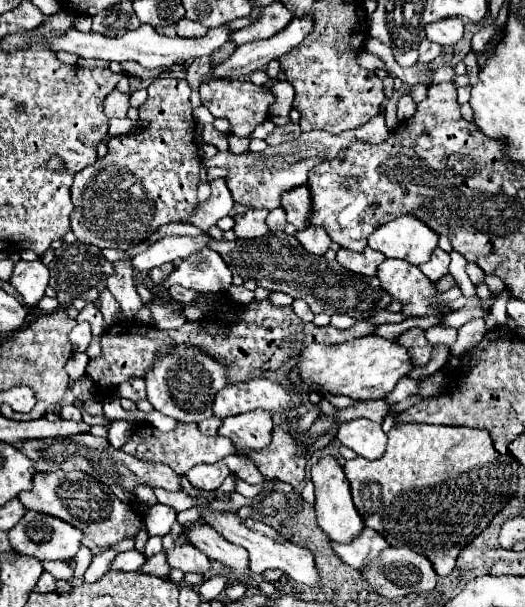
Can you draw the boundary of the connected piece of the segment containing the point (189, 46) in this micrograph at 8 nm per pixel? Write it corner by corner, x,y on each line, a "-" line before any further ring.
141,24
137,30
131,30
125,36
117,36
117,38
107,38
99,32
79,32
77,28
71,28
71,30
65,30
65,34
61,34
61,32
45,34
41,40
53,52
69,52
79,58
99,58
99,60
107,60
107,62
135,60
145,68
171,68
179,60
211,56
215,50
219,50
225,42
231,40
233,32
235,30
231,30
229,24
221,24
221,26
211,28
205,36
199,36
199,38
179,38
179,36
169,38
169,36
159,34
155,28

